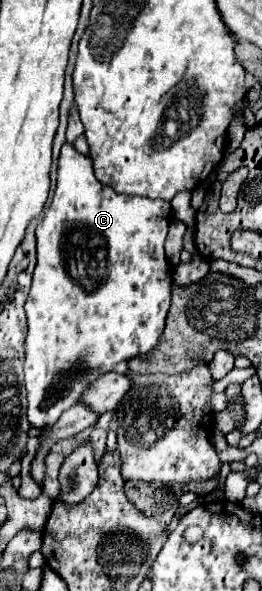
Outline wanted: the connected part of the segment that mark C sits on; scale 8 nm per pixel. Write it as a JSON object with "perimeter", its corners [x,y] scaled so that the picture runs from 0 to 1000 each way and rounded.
{"perimeter":[[[263,244],[233,250],[218,318],[141,386],[141,453],[95,511],[111,552],[95,572],[95,653],[118,721],[202,721],[248,694],[302,680],[317,657],[347,643],[424,626],[477,629],[508,602],[561,599],[607,582],[660,487],[660,457],[622,423],[653,364],[649,342],[447,328],[363,301],[340,264]]]}

